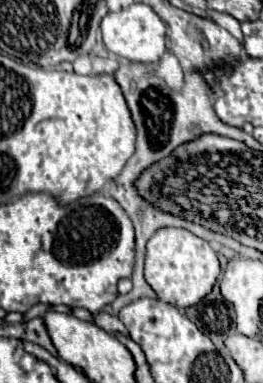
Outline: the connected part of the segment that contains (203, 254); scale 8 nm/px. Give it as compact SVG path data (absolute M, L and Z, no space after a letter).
M165 227L159 229L145 247L145 281L157 293L157 297L173 307L185 309L199 303L211 293L219 277L219 261L211 245L187 229Z

